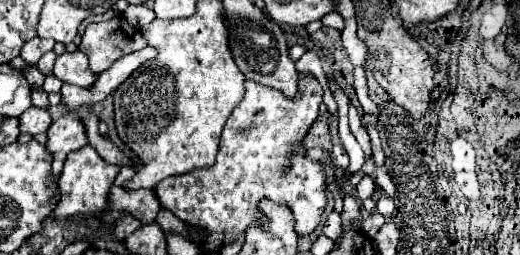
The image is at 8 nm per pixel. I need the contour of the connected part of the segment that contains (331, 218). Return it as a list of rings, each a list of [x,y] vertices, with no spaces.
[[[330,213],[328,215],[328,219],[326,219],[324,227],[322,227],[322,233],[326,237],[330,237],[330,239],[338,237],[338,233],[340,233],[340,215],[338,213]]]

